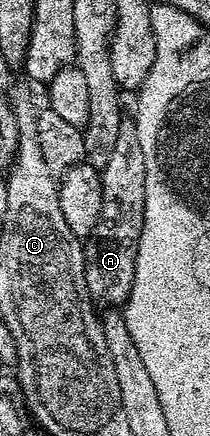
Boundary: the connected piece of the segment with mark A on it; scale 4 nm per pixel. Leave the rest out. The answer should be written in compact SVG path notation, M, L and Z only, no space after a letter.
M123 119L112 154L100 171L102 209L94 227L93 238L87 239L84 244L86 285L90 299L99 305L122 306L130 296L136 276L138 239L144 226L144 150L140 146L133 119Z

